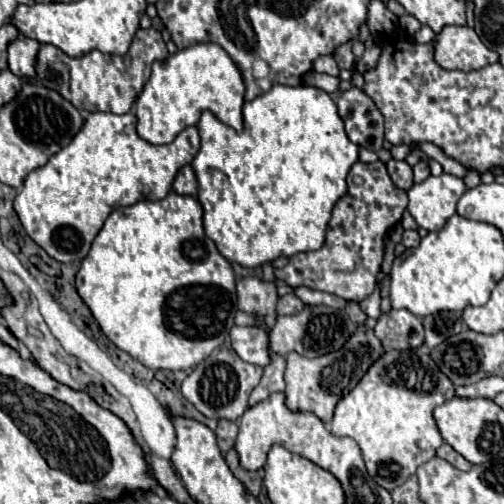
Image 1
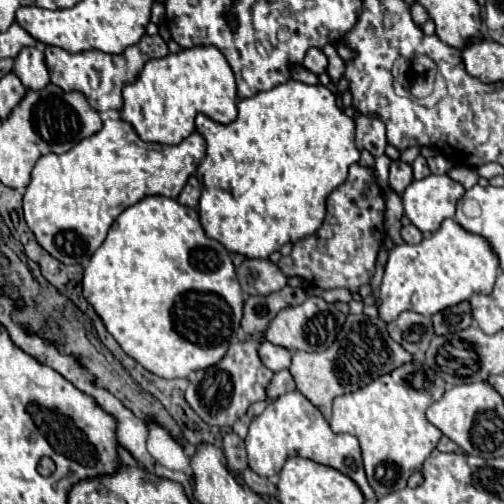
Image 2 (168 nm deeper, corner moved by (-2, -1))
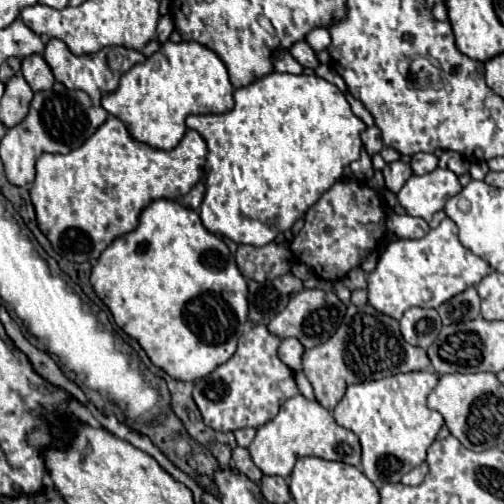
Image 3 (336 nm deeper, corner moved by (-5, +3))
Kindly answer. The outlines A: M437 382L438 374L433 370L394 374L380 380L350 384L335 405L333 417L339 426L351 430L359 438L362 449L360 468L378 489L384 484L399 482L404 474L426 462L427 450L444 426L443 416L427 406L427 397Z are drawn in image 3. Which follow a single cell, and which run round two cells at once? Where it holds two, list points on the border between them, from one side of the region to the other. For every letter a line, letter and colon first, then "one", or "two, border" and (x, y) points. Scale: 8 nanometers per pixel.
A: one

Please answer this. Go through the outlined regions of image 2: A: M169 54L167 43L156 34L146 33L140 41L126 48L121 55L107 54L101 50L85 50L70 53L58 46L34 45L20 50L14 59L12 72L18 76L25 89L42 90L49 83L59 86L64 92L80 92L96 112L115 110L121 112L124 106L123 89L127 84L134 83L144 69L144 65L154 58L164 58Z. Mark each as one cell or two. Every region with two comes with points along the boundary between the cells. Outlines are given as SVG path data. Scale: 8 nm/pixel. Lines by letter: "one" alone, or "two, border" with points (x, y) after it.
A: two, border (43, 47), (44, 61), (50, 82)

